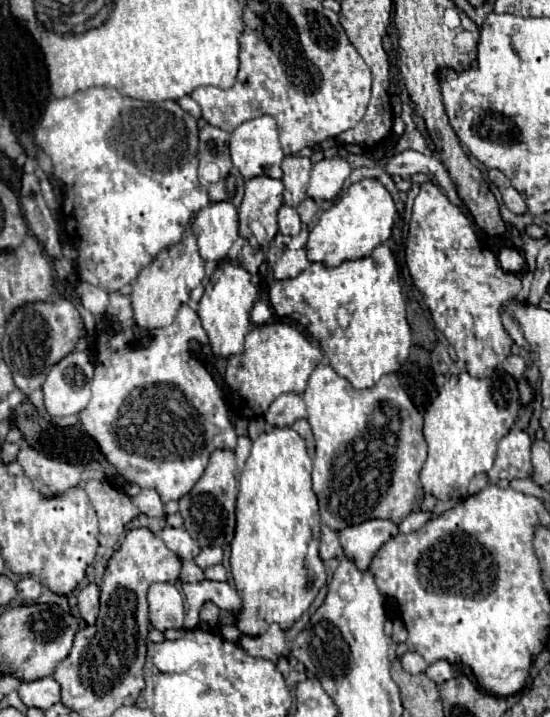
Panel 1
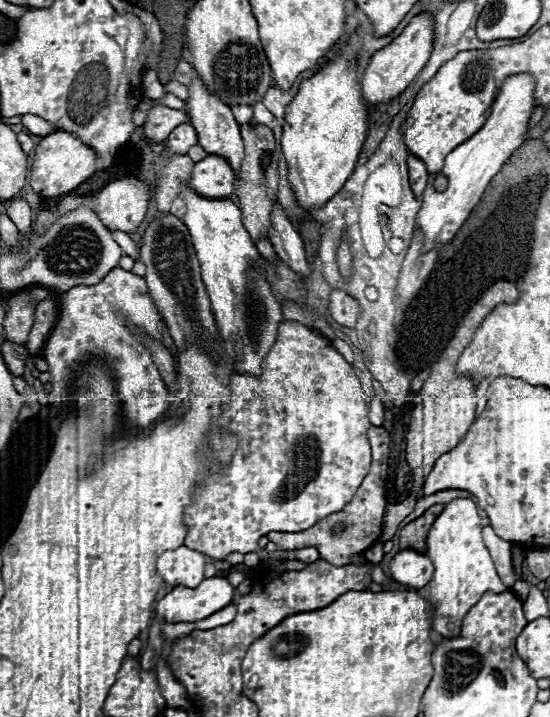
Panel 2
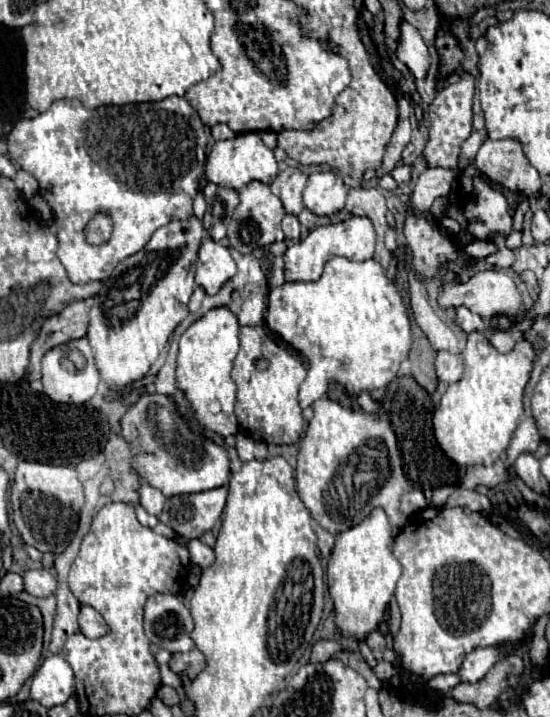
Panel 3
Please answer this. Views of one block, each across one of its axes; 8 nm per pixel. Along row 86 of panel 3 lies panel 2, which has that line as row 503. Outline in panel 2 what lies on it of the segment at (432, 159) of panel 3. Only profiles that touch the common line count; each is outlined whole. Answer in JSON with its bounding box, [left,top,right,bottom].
[426,498,508,638]

